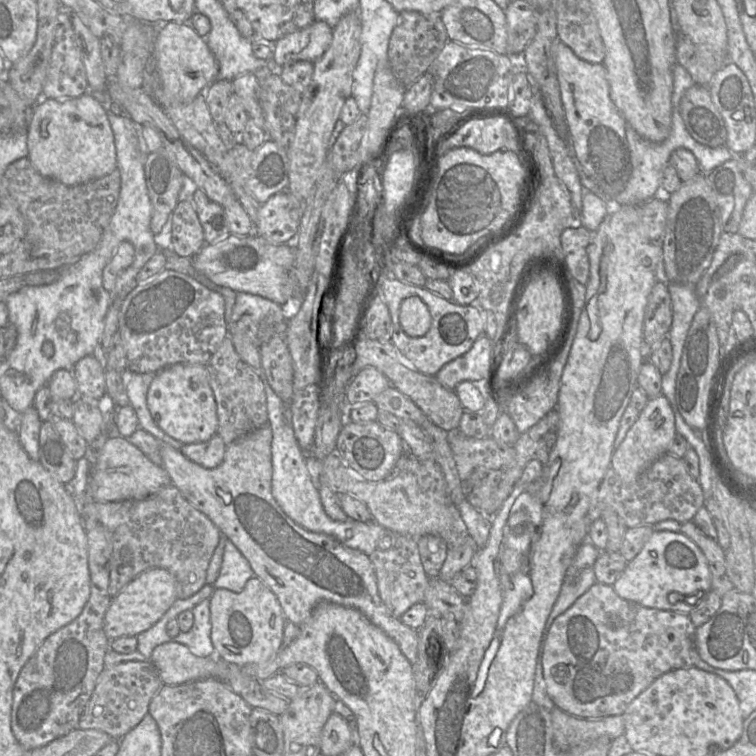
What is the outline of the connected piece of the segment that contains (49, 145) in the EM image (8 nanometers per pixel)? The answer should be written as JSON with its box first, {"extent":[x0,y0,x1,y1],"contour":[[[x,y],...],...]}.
{"extent":[27,92,118,186],"contour":[[[88,92],[71,99],[42,98],[37,102],[33,107],[32,117],[27,127],[27,150],[27,158],[39,174],[66,186],[102,178],[118,169],[115,138],[107,111]]]}

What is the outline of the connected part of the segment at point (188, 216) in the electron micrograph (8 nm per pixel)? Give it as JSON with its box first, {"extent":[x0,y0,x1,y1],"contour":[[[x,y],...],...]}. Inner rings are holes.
{"extent":[171,200,204,257],"contour":[[[180,200],[173,211],[171,248],[180,256],[192,257],[204,246],[203,228],[192,201]]]}

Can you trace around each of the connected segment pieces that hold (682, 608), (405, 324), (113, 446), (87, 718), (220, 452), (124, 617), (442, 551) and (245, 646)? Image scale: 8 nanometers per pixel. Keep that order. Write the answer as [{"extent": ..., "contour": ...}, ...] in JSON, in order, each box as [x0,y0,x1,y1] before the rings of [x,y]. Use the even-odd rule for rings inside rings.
[{"extent":[612,530,711,614],"contour":[[[654,530],[612,587],[621,598],[641,606],[689,614],[711,590],[711,572],[702,550],[686,535]]]},{"extent":[399,296,432,337],"contour":[[[418,296],[405,298],[399,309],[399,322],[410,337],[422,337],[430,329],[432,317],[427,305]]]},{"extent":[88,437,172,502],"contour":[[[125,437],[108,438],[90,472],[88,495],[96,502],[143,500],[172,484],[162,465],[152,462]]]},{"extent":[79,661,163,740],"contour":[[[127,661],[105,667],[81,716],[79,728],[100,730],[120,740],[149,713],[150,702],[163,684],[151,661]]]},{"extent":[179,434,226,469],"contour":[[[215,434],[205,442],[184,444],[179,451],[191,461],[207,469],[218,467],[224,458],[226,444]]]},{"extent":[104,568,177,640],"contour":[[[151,568],[135,577],[113,597],[104,619],[104,630],[110,640],[137,636],[156,624],[177,600],[176,581],[163,568]]]},{"extent":[416,534,449,577],"contour":[[[425,534],[416,538],[420,559],[429,577],[439,577],[447,558],[449,545],[439,535]]]},{"extent":[210,576,287,667],"contour":[[[257,576],[250,578],[240,593],[215,589],[210,597],[211,640],[216,657],[243,667],[270,661],[282,648],[287,619],[271,589]]]}]

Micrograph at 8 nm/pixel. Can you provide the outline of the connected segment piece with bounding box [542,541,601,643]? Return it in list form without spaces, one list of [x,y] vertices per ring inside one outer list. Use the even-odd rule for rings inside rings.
[[[585,541],[578,547],[573,562],[566,571],[558,598],[545,623],[542,633],[543,643],[546,642],[549,629],[555,618],[570,608],[580,596],[596,583],[594,563],[600,553],[601,551],[590,541]]]

